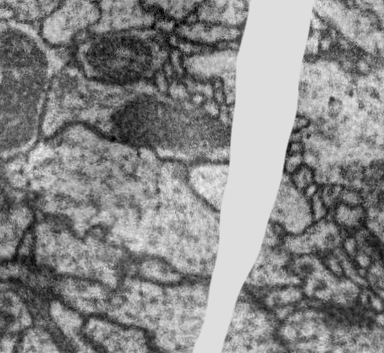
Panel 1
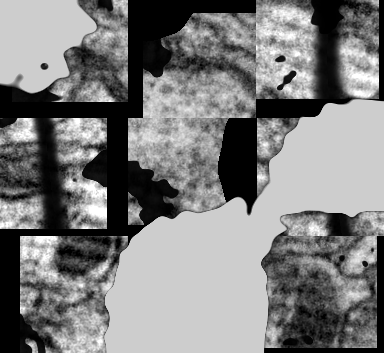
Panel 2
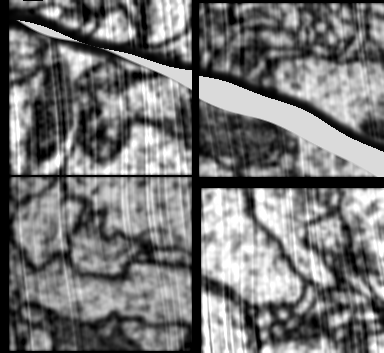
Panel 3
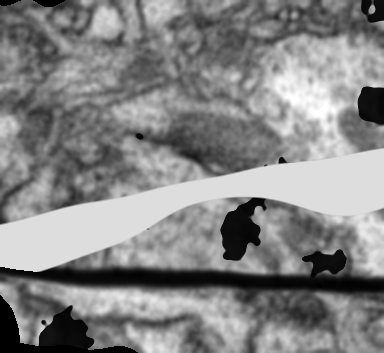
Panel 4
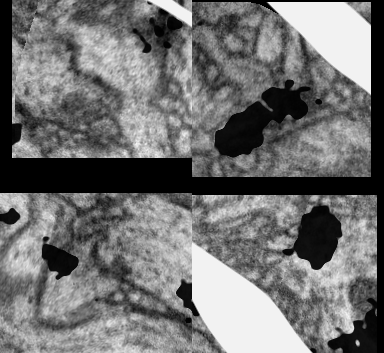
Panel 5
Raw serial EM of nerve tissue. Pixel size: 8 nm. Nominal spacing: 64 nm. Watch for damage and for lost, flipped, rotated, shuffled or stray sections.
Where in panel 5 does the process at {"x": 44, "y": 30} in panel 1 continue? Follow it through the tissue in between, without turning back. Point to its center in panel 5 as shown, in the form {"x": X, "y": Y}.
{"x": 271, "y": 36}

